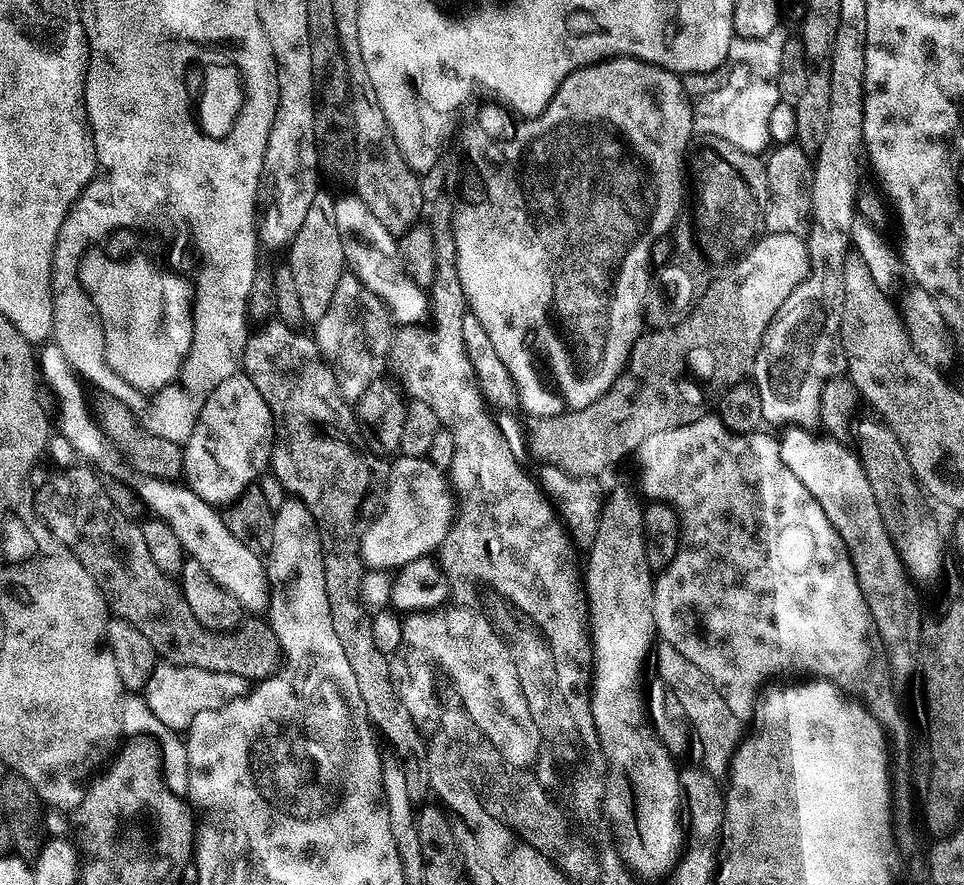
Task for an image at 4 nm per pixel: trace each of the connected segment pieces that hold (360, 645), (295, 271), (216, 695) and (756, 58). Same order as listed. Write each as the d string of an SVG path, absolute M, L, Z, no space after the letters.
M271 322L265 326L261 332L253 331L248 337L248 341L244 344L244 354L242 357L242 372L243 375L249 377L252 380L253 386L258 390L258 394L262 396L266 402L266 406L270 414L272 415L272 427L274 429L274 435L272 438L272 458L270 461L270 472L276 475L276 480L282 487L288 491L295 499L303 500L304 505L308 508L309 514L312 516L312 523L314 525L315 533L320 539L320 558L322 560L322 566L324 567L324 578L326 586L326 602L330 604L330 622L334 624L334 634L338 634L338 643L342 646L343 653L346 654L346 658L350 662L351 668L354 669L354 679L358 682L358 690L362 693L362 702L366 702L366 714L372 719L373 725L382 737L383 743L389 744L392 747L391 755L400 762L400 769L402 774L406 776L406 794L410 794L410 798L413 802L424 802L429 799L430 789L432 783L430 782L430 770L428 769L427 754L428 745L424 739L424 735L417 730L414 726L414 722L410 718L410 710L406 710L406 706L402 706L402 698L398 698L396 693L396 687L392 681L392 665L389 657L382 654L382 650L378 650L378 646L374 646L374 633L370 630L372 625L372 616L367 608L364 607L363 602L360 600L360 587L362 586L362 578L366 571L366 565L360 556L360 537L361 533L356 532L356 523L360 520L360 507L364 504L364 499L368 496L368 491L372 488L372 460L373 457L369 455L367 451L356 452L356 448L352 448L352 444L348 444L348 436L344 436L344 432L340 432L340 428L336 428L336 424L344 424L344 416L340 416L340 404L336 404L336 394L339 392L339 384L336 381L336 376L332 372L330 365L324 360L322 354L319 352L319 348L316 345L316 341L313 340L311 335L306 334L303 331L288 328L285 324L279 322Z
M318 202L312 204L301 229L288 246L290 252L286 256L286 262L291 267L294 288L301 301L304 321L310 326L315 326L327 311L336 284L346 270L344 251L337 227L334 226L329 211L321 206L322 204Z
M157 663L148 675L146 699L148 708L166 727L173 730L186 730L203 712L213 712L226 706L234 698L243 696L246 681L238 678L238 674L218 674L210 670L197 668L181 668L178 664Z
M778 26L766 38L757 40L733 39L732 45L725 58L712 72L692 74L683 81L684 95L692 110L692 126L697 133L714 136L725 140L732 148L737 148L737 153L760 152L768 144L768 123L772 120L772 111L776 104L781 103L780 91L776 79L780 73L782 50L784 44L790 39L789 33L783 32L783 27Z

